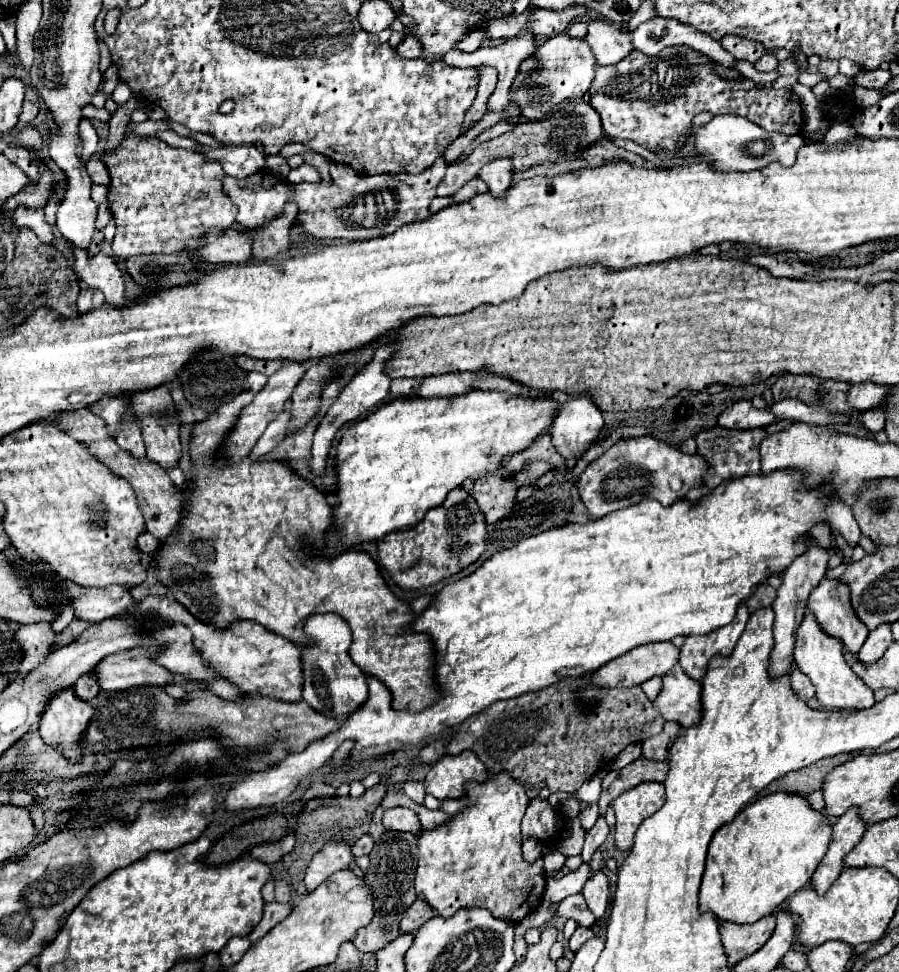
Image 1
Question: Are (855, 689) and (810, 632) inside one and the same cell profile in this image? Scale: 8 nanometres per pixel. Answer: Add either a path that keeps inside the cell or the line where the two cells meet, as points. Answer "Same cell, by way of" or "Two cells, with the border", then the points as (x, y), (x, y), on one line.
Same cell, by way of (824, 667)

